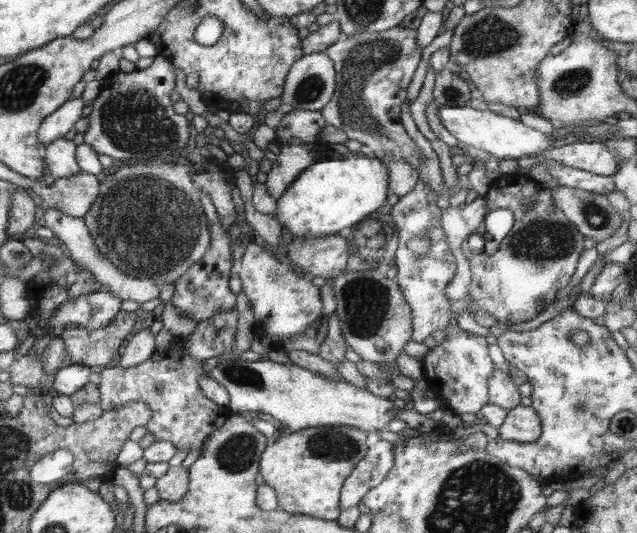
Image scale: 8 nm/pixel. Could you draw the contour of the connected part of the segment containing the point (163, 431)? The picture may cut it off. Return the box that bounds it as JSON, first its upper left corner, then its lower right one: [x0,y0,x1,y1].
[96,336,234,452]

